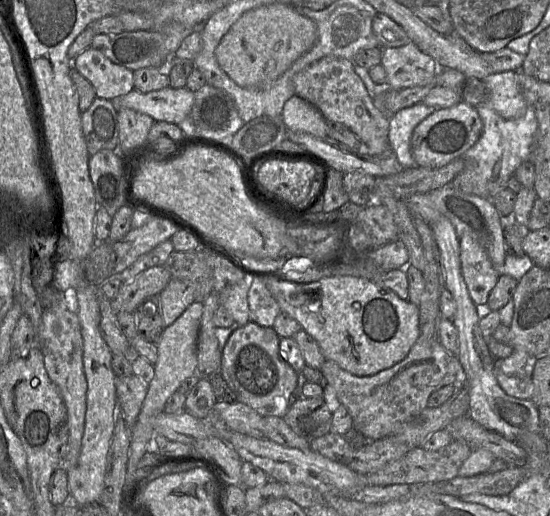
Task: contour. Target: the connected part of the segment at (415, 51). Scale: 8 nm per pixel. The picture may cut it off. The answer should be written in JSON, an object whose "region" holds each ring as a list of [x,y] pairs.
{"region":[[[414,42],[401,47],[382,49],[386,85],[392,90],[421,87],[435,82],[439,67]]]}

